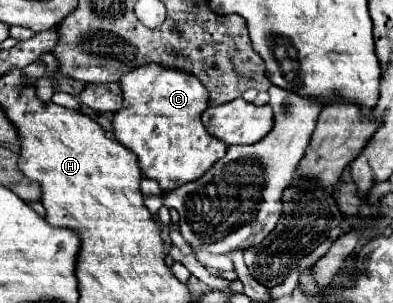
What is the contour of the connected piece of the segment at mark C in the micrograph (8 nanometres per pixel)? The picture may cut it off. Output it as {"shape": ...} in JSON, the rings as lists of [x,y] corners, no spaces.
{"shape":[[[149,63],[125,73],[121,77],[121,89],[123,89],[123,107],[113,115],[113,133],[121,145],[125,145],[137,155],[143,175],[155,179],[163,191],[173,191],[183,183],[195,181],[205,173],[205,169],[213,165],[213,161],[225,155],[227,147],[217,137],[209,135],[201,123],[201,113],[207,109],[209,93],[197,77]]]}

